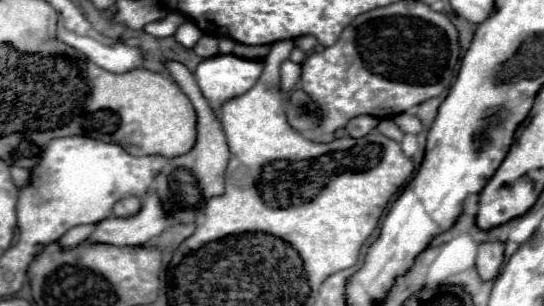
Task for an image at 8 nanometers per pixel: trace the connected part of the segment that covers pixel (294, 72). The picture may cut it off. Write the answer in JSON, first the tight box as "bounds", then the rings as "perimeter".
{"bounds":[281,61,301,91],"perimeter":[[[283,61],[283,65],[281,65],[281,89],[289,91],[297,83],[299,77],[301,77],[301,67],[295,65],[293,61]]]}

